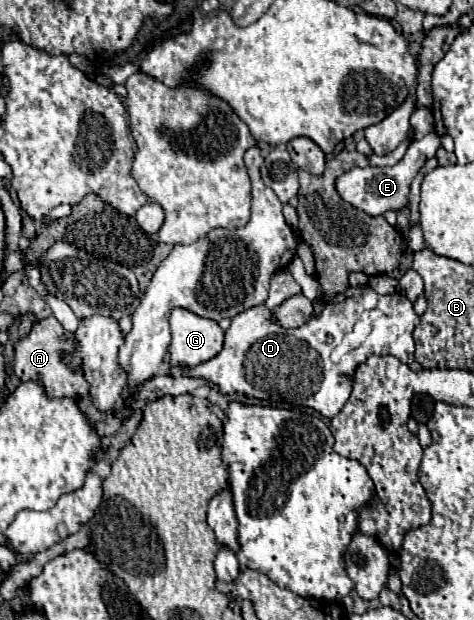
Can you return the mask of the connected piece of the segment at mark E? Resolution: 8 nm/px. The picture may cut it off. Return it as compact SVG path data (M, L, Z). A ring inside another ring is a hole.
M430 131L424 139L410 143L404 159L394 165L394 167L354 167L348 173L344 173L338 181L338 193L342 195L342 199L346 199L350 205L366 211L368 215L382 215L388 209L402 209L408 205L408 193L410 193L410 183L416 177L416 173L420 171L420 167L428 161L428 157L434 157L436 151L440 149L440 135L436 131Z

